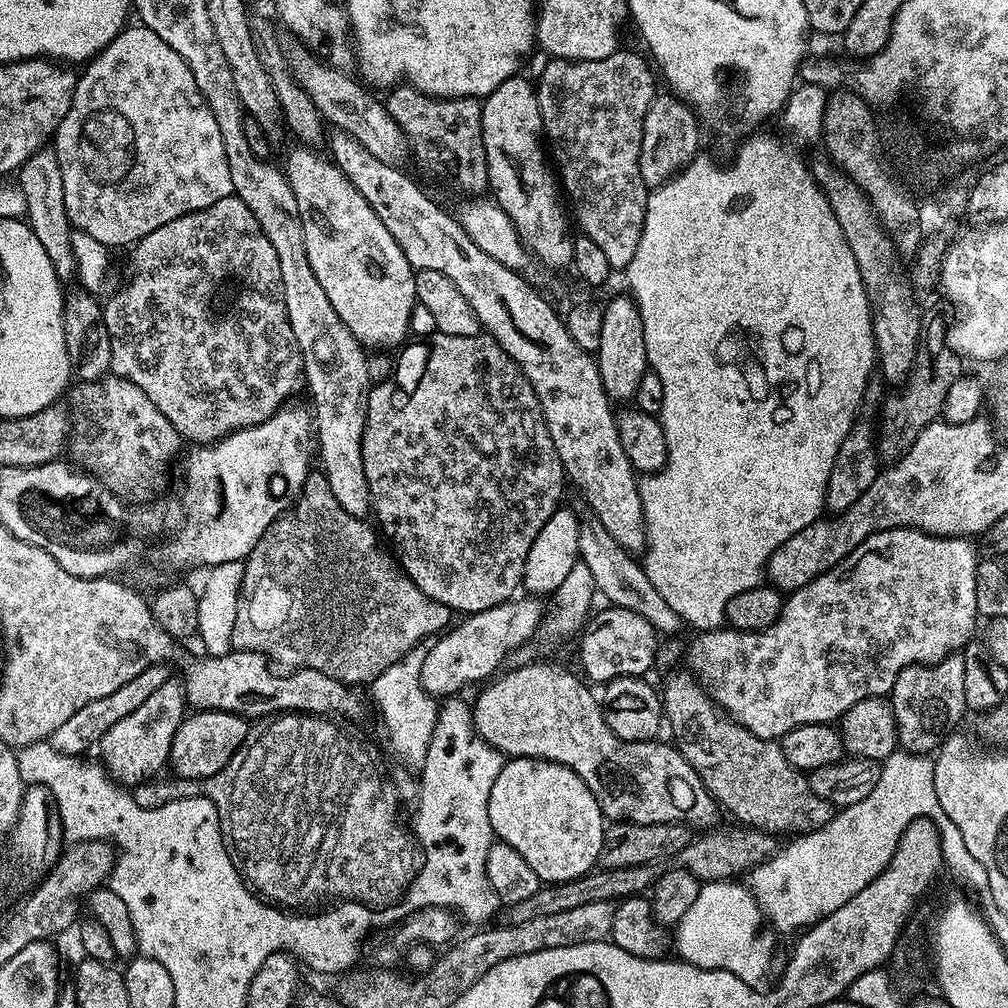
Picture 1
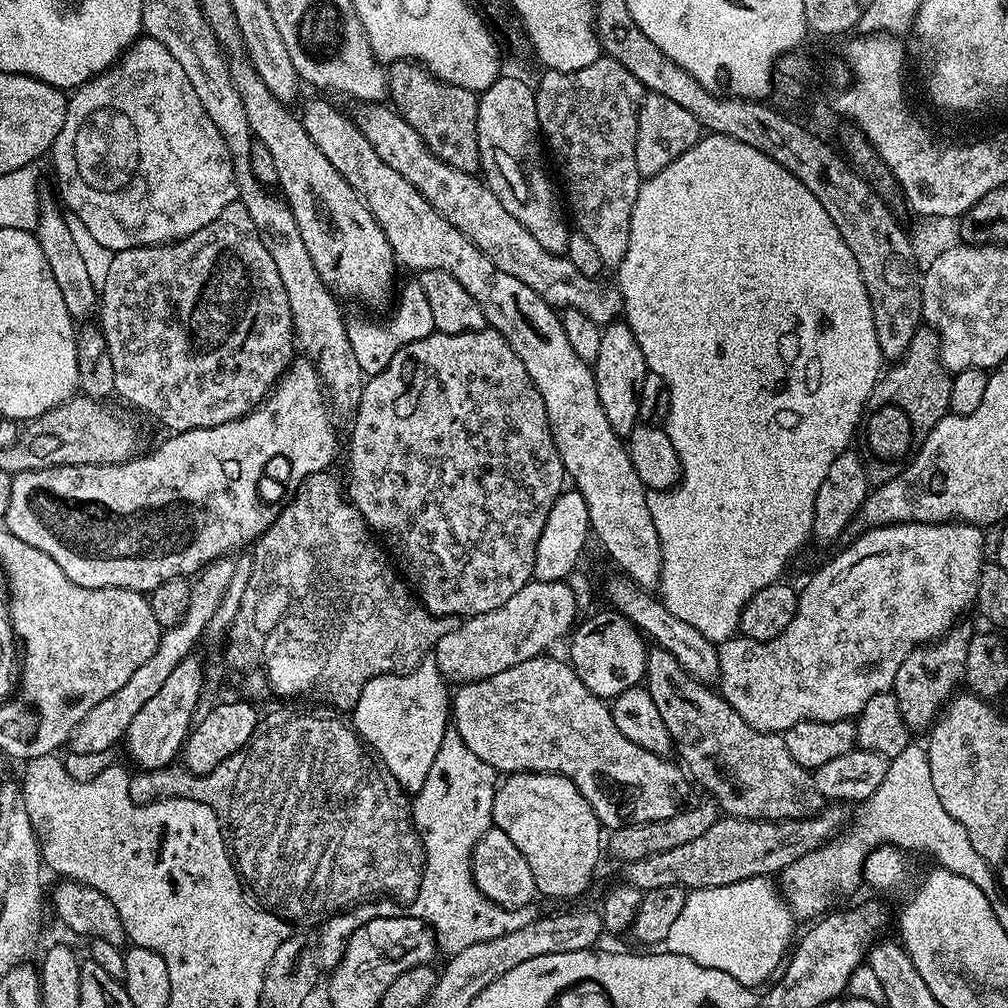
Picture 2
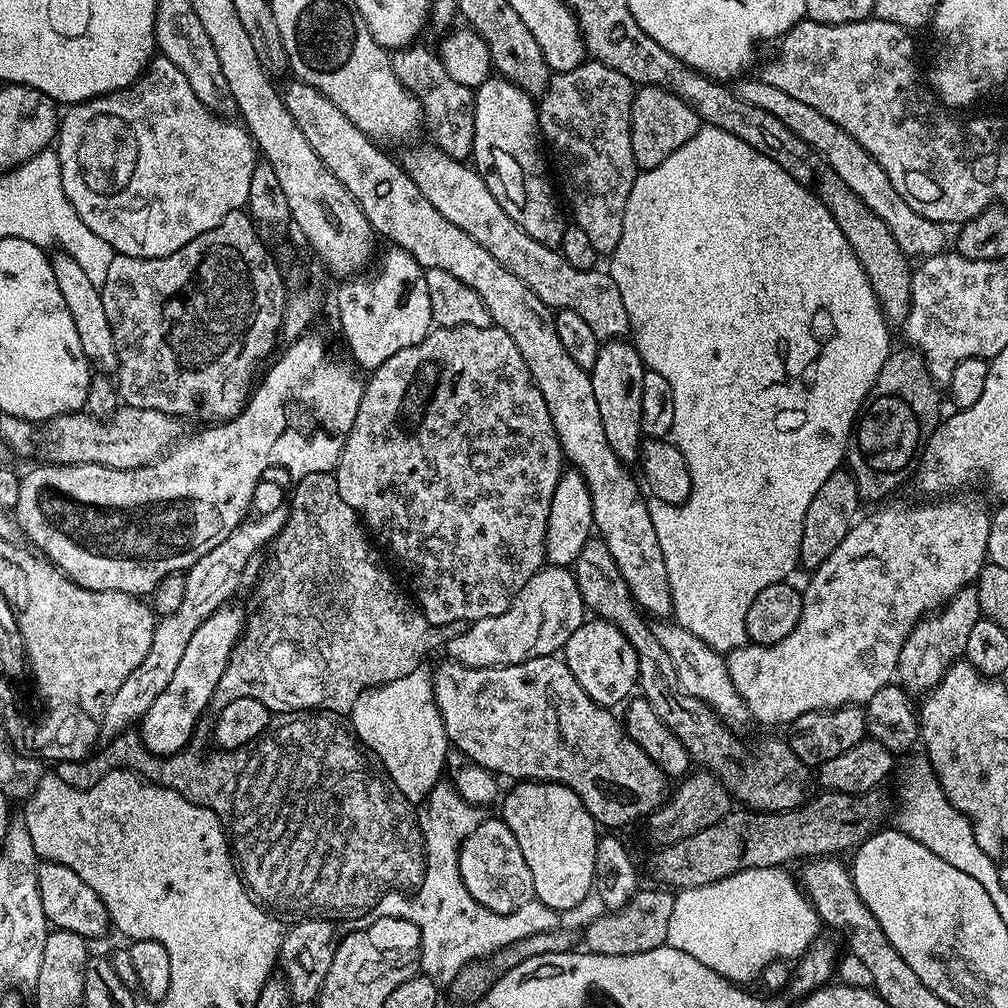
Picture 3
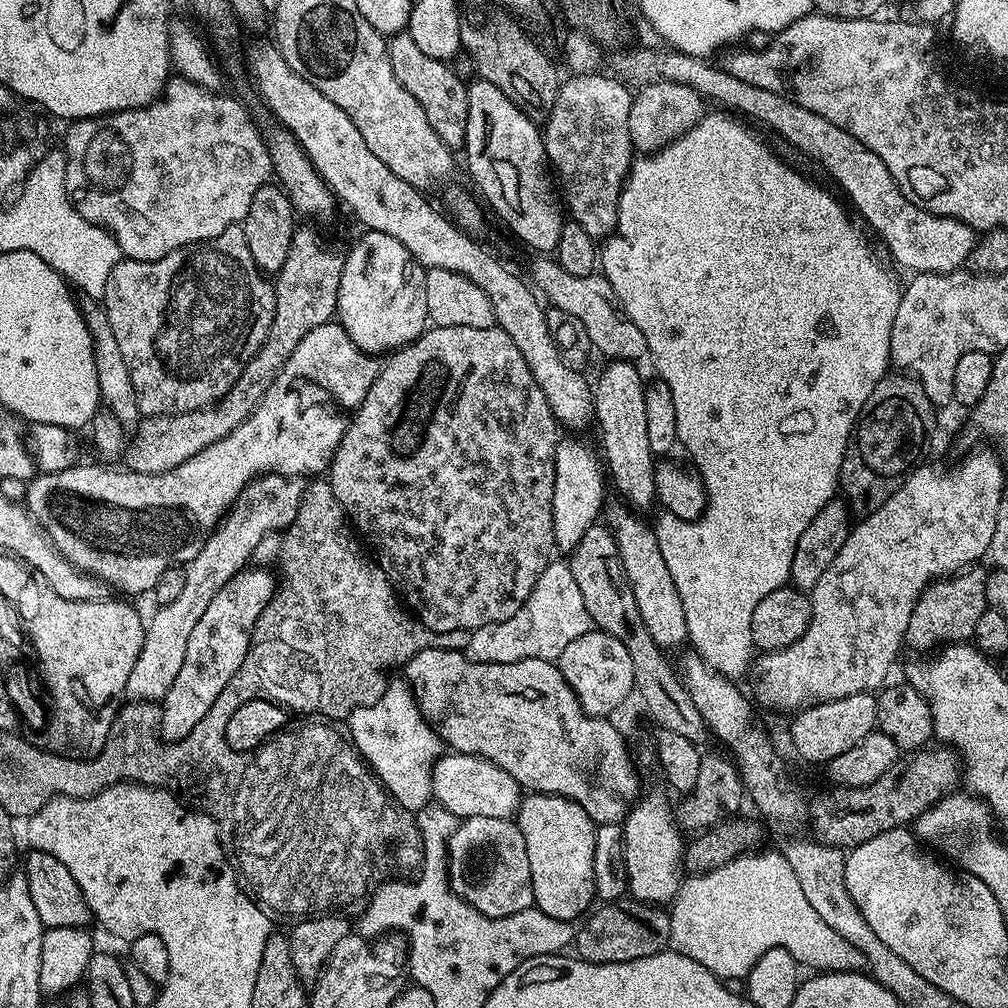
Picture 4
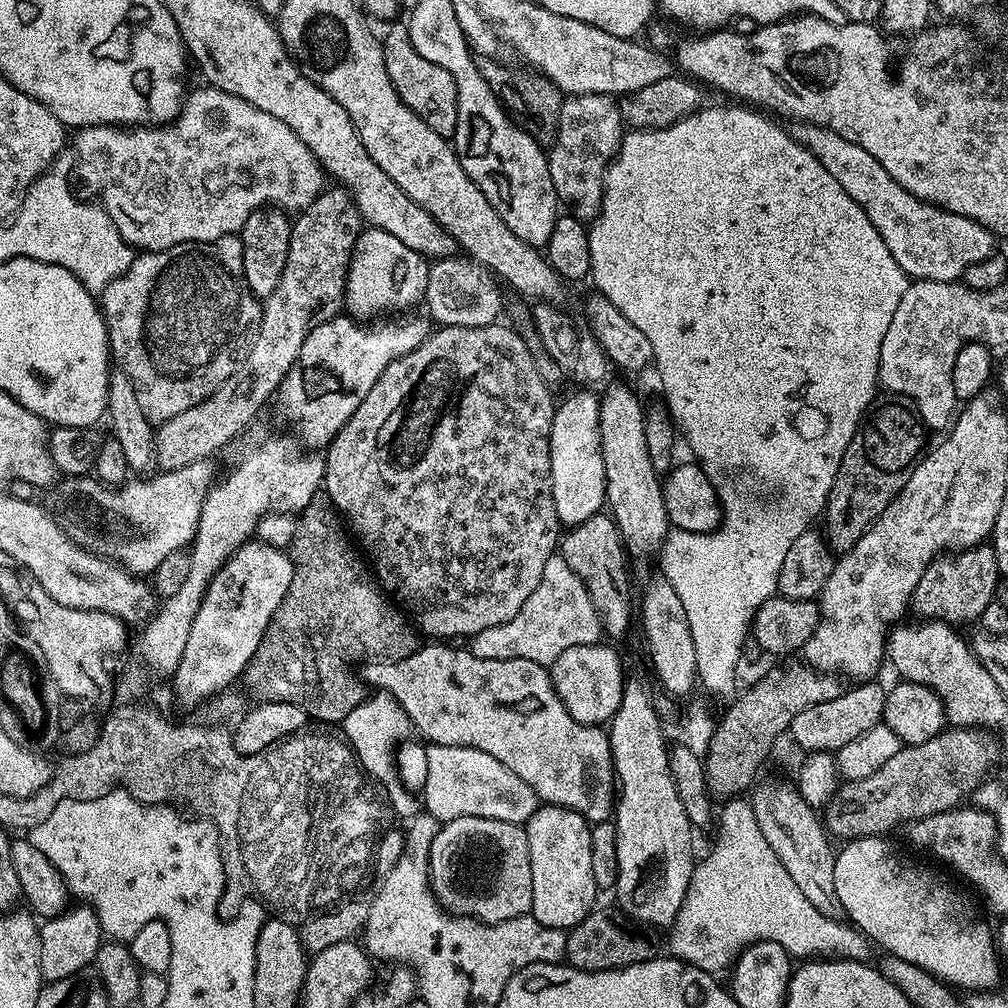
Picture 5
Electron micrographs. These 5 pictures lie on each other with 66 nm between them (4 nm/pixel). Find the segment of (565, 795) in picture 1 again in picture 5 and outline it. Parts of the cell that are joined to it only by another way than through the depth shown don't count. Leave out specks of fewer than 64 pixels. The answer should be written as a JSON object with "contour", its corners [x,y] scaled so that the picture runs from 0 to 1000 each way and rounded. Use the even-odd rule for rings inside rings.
{"contour":[[[537,797],[532,807],[519,818],[526,839],[528,900],[526,908],[540,919],[566,923],[572,921],[592,900],[593,882],[585,860],[584,814],[567,802]]]}

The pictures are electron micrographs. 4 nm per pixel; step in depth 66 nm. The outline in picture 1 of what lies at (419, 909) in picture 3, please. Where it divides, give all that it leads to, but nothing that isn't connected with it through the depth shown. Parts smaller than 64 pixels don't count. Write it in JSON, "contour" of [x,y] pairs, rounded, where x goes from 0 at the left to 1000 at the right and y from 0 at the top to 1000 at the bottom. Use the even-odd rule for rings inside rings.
{"contour":[[[455,689],[446,690],[436,695],[434,715],[431,718],[430,731],[427,732],[426,742],[423,744],[422,754],[417,767],[417,787],[413,790],[413,807],[409,810],[408,824],[414,838],[421,844],[422,854],[437,853],[440,845],[444,845],[444,866],[429,865],[428,856],[423,855],[417,860],[415,868],[409,872],[407,890],[410,898],[419,901],[443,901],[457,914],[465,913],[468,919],[480,919],[495,901],[498,894],[486,879],[482,871],[482,847],[490,830],[486,819],[486,783],[490,780],[490,772],[502,757],[502,751],[492,742],[474,730],[468,721],[468,705],[465,695]]]}

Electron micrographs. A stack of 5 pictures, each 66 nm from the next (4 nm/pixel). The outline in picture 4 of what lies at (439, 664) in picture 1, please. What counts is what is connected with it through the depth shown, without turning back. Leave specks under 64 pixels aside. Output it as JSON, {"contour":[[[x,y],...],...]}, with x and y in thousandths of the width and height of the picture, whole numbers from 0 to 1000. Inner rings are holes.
{"contour":[[[549,558],[538,565],[526,593],[522,593],[510,613],[468,624],[462,650],[465,655],[483,659],[501,659],[522,653],[552,657],[569,633],[577,633],[577,629],[587,622],[585,609],[581,609],[581,596],[573,585],[573,577],[569,577],[569,569],[565,569],[563,559]]]}

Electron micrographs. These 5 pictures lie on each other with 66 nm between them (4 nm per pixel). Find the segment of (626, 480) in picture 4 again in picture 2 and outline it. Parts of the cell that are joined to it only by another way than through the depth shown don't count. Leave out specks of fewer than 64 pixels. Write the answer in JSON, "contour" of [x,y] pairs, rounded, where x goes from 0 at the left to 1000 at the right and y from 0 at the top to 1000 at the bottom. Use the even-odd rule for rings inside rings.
{"contour":[[[608,319],[598,326],[597,343],[593,346],[589,368],[593,399],[597,399],[597,407],[601,407],[601,416],[605,418],[609,431],[622,435],[633,423],[635,388],[644,368],[637,343],[633,343],[633,335],[629,335],[627,324],[622,319]]]}

